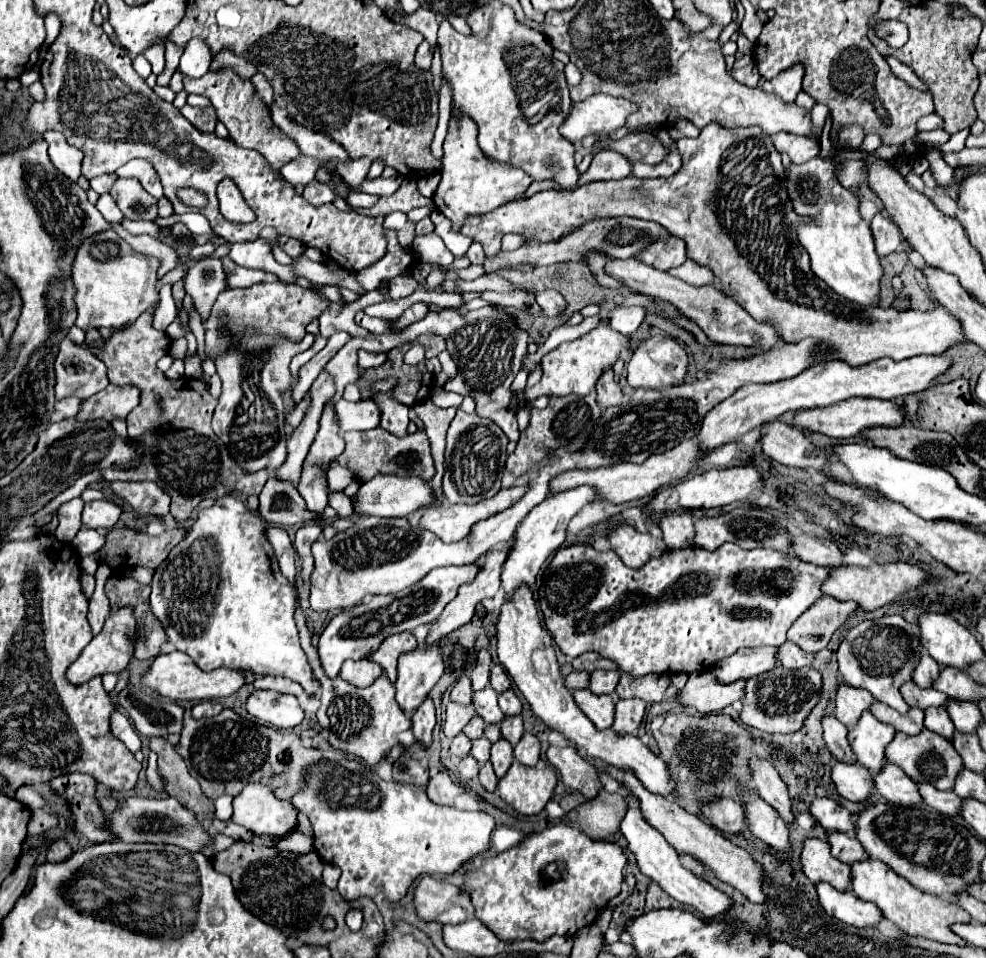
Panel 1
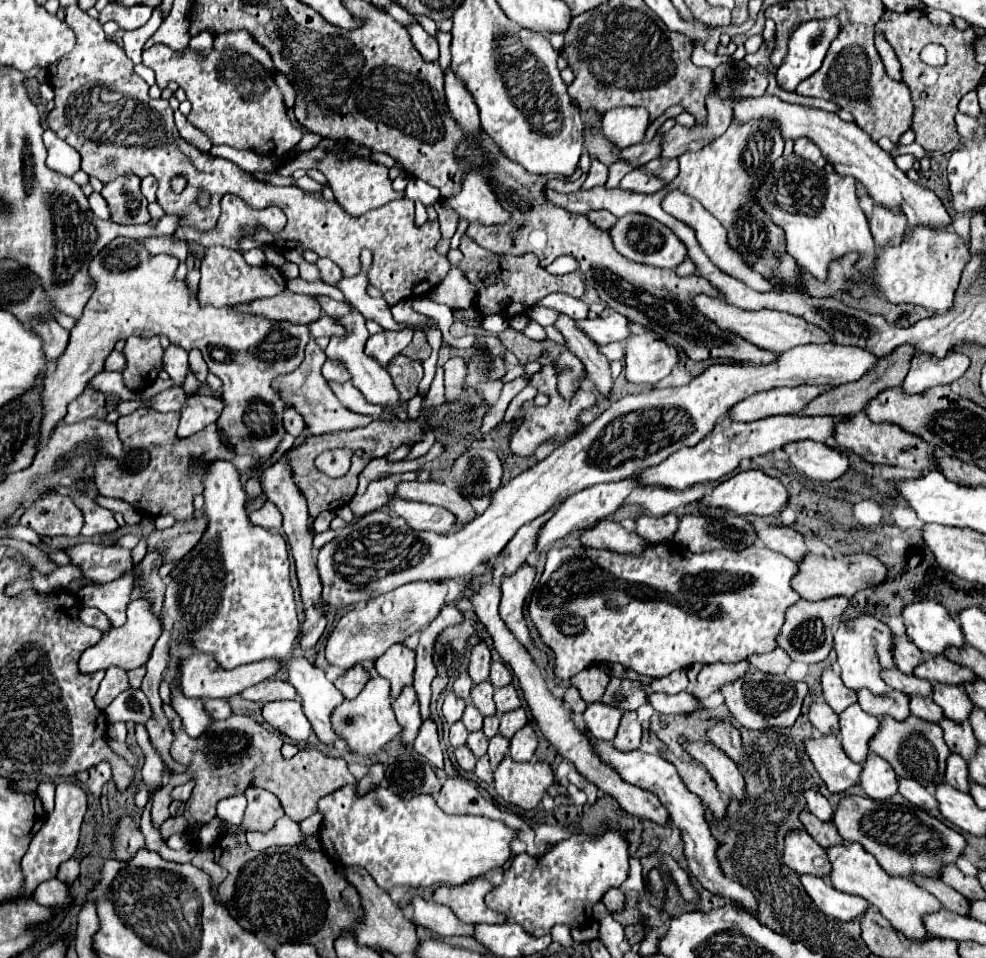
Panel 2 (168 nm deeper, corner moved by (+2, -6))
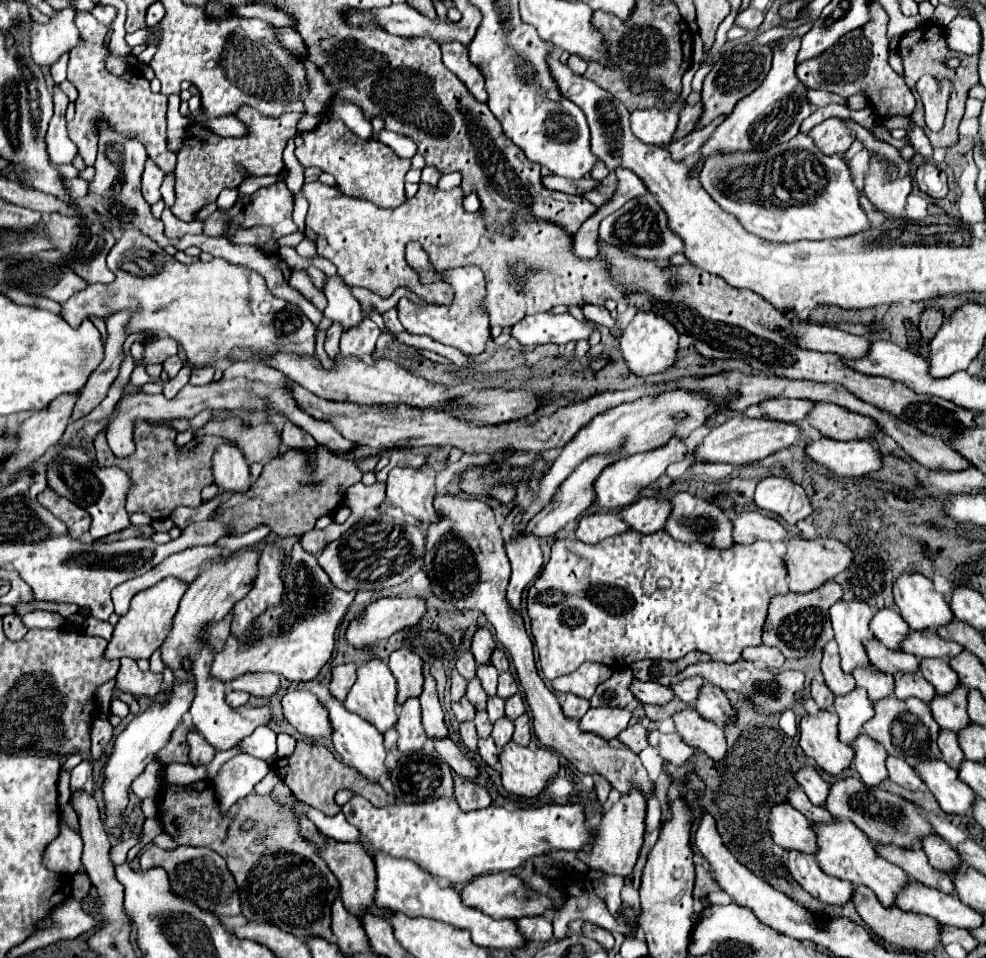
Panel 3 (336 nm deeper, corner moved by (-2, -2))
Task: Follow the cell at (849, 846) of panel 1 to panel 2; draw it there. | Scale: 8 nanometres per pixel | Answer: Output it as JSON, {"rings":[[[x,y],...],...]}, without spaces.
{"rings":[[[806,809],[800,813],[800,821],[804,823],[804,827],[806,827],[806,831],[812,835],[812,839],[814,839],[818,845],[822,845],[824,849],[830,847],[832,843],[844,843],[844,839],[842,839],[840,833],[836,831],[834,823],[820,821],[820,819],[816,819],[816,817],[814,817],[810,811],[806,811]]]}

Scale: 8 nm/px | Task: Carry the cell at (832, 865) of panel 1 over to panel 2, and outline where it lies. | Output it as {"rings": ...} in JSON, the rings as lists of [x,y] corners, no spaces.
{"rings":[[[788,831],[784,837],[784,863],[798,875],[828,875],[826,851],[806,831]]]}

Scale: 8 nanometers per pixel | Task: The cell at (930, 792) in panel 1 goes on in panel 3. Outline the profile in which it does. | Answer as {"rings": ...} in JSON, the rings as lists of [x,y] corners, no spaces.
{"rings":[[[888,757],[886,767],[888,767],[888,773],[890,773],[890,781],[898,783],[904,789],[918,791],[924,785],[920,775],[908,763],[904,763],[904,759],[900,759],[900,757]]]}

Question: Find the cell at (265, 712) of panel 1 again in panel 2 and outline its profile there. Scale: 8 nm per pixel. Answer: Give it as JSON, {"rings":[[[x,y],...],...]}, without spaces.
{"rings":[[[272,701],[266,703],[262,709],[264,719],[270,723],[270,727],[278,729],[282,735],[294,739],[294,741],[306,741],[312,733],[312,725],[308,723],[302,703],[298,701]]]}

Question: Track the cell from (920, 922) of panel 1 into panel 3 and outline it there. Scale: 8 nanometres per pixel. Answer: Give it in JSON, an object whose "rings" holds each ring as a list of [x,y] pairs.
{"rings":[[[836,821],[832,825],[814,825],[814,829],[818,833],[816,859],[824,873],[838,877],[838,879],[846,879],[854,883],[856,887],[866,885],[868,889],[876,893],[876,897],[880,899],[880,903],[884,903],[884,907],[896,905],[896,895],[900,893],[900,887],[904,887],[904,883],[908,883],[910,879],[900,867],[880,857],[874,845],[870,843],[870,839],[860,829],[852,827],[850,821]]]}

